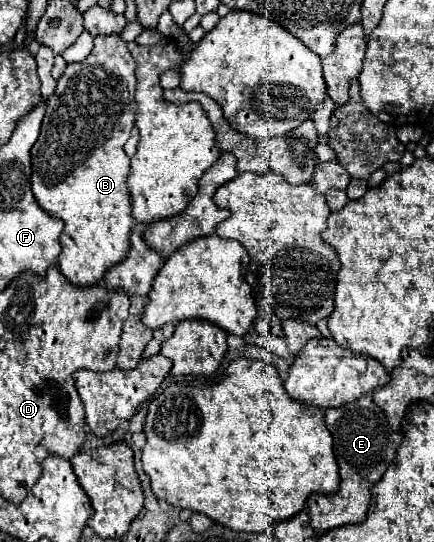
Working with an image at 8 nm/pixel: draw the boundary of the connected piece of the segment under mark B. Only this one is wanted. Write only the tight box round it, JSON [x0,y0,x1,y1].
[31,35,137,287]

